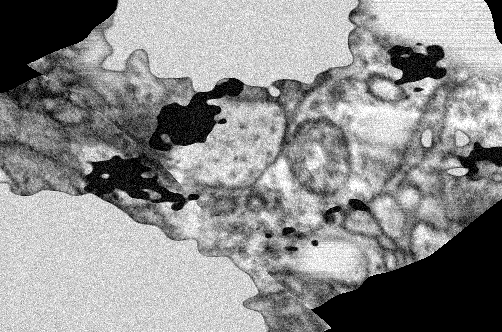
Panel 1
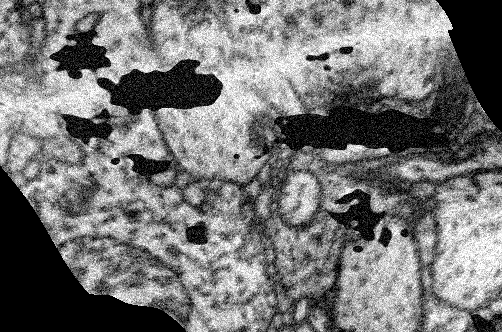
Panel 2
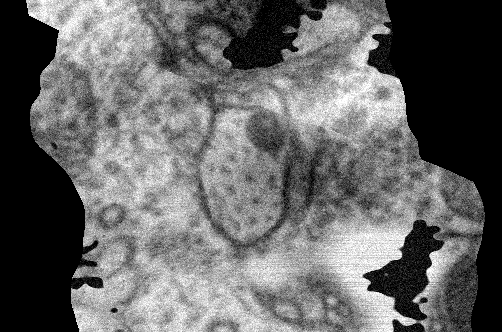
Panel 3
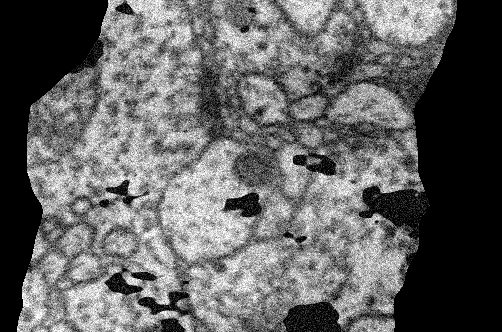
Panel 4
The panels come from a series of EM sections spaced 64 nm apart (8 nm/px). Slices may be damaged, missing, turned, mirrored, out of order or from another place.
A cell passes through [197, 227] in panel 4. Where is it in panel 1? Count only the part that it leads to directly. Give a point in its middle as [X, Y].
[224, 144]

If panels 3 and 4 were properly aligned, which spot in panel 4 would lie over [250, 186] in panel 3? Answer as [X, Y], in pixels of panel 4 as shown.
[213, 208]

